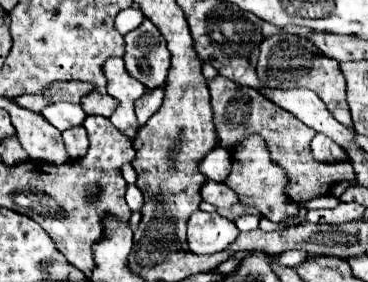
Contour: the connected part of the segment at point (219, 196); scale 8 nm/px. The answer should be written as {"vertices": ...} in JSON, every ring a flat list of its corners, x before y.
{"vertices":[[209,179,201,187,201,197,203,197,203,201,207,201,215,207,231,207,233,203,237,203,237,195,225,183,209,181]]}

